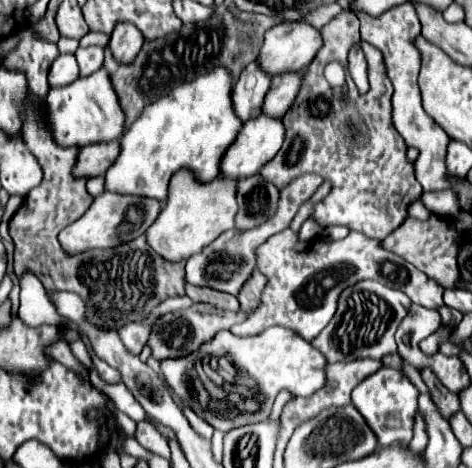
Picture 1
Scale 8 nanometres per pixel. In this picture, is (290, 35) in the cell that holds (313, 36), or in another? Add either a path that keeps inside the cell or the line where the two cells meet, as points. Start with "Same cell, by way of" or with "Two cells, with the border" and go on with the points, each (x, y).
Same cell, by way of (302, 35)

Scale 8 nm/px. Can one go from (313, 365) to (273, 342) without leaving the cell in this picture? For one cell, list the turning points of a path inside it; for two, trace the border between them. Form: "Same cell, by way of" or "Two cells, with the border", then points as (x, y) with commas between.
Same cell, by way of (293, 355)

